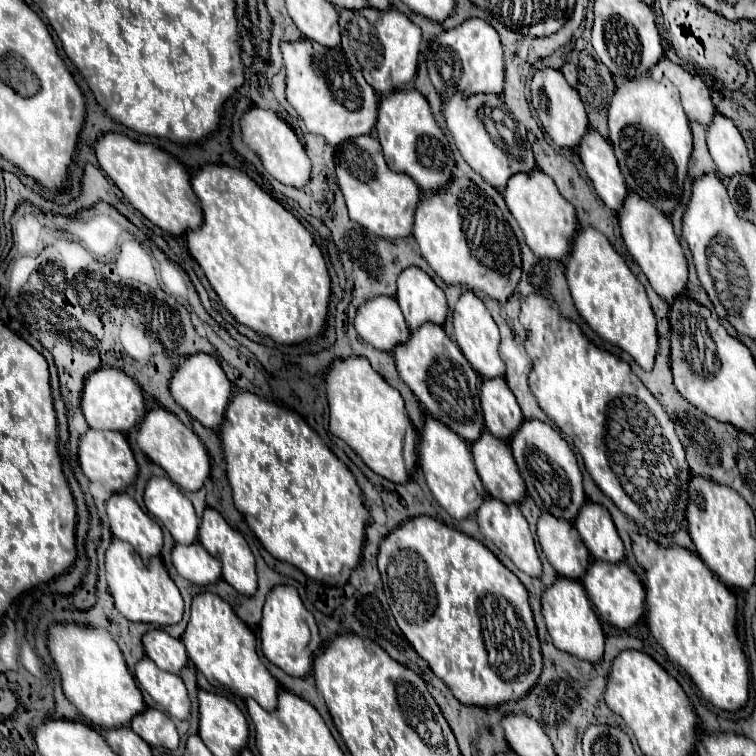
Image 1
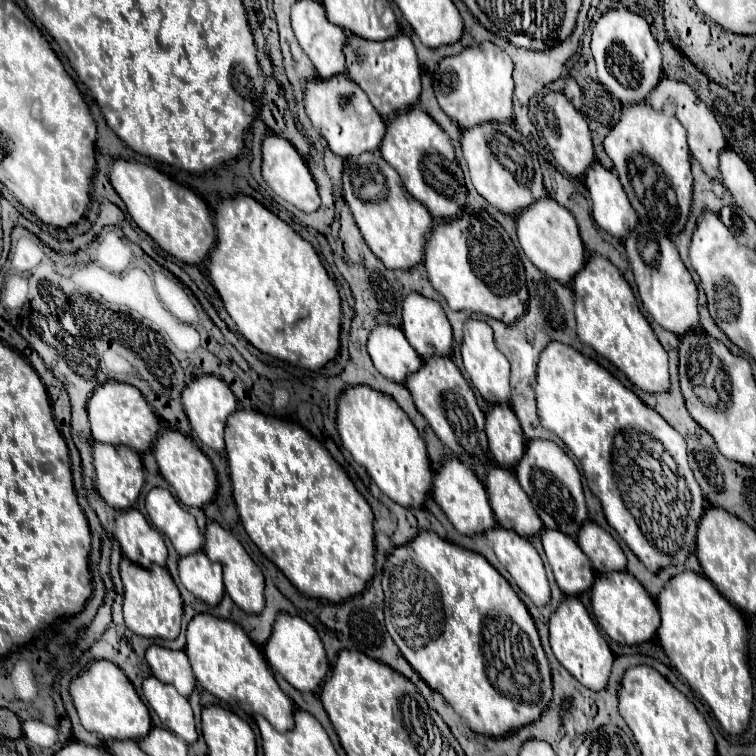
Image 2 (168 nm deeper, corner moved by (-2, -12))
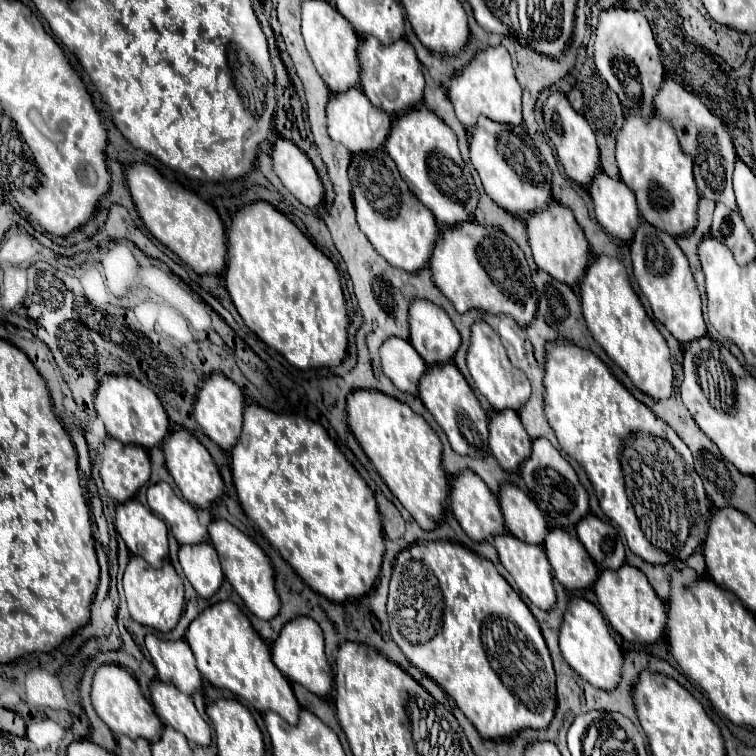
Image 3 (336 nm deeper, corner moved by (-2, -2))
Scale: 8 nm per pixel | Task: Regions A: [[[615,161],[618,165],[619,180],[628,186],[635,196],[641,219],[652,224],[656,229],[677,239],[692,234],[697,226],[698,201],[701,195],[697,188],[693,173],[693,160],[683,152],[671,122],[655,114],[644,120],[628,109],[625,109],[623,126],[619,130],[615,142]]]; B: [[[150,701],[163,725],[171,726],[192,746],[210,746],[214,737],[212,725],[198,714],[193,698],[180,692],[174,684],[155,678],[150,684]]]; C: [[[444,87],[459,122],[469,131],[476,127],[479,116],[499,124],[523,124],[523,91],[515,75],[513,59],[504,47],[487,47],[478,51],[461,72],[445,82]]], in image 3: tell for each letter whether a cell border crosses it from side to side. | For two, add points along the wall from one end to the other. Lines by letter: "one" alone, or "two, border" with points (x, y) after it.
A: one
B: one
C: one

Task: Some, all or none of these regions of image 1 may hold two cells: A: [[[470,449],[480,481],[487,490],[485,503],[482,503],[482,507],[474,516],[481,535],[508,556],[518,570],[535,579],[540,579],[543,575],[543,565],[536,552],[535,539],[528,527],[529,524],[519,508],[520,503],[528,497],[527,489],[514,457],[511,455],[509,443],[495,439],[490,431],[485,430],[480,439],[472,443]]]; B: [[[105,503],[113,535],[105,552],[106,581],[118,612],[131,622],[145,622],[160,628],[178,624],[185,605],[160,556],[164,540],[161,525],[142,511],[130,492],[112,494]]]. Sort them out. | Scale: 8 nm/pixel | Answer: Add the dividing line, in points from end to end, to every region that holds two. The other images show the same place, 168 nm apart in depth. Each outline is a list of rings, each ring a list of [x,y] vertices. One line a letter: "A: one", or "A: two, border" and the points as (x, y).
A: two, border (487, 496), (491, 495), (507, 504), (516, 503), (518, 505)
B: two, border (113, 537), (118, 537), (128, 542), (145, 561), (149, 557), (159, 555)

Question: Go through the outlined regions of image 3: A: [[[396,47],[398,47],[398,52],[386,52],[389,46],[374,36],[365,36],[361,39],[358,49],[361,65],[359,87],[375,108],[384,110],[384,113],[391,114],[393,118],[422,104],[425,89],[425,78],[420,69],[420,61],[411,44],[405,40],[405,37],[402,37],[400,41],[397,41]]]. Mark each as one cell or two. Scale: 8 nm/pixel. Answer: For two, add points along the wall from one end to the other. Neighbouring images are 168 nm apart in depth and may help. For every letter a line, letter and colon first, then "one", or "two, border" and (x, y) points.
A: one

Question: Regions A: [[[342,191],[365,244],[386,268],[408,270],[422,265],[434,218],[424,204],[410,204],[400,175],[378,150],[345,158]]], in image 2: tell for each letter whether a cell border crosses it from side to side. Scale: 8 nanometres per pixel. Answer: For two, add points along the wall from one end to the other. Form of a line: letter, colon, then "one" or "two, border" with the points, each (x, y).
A: one

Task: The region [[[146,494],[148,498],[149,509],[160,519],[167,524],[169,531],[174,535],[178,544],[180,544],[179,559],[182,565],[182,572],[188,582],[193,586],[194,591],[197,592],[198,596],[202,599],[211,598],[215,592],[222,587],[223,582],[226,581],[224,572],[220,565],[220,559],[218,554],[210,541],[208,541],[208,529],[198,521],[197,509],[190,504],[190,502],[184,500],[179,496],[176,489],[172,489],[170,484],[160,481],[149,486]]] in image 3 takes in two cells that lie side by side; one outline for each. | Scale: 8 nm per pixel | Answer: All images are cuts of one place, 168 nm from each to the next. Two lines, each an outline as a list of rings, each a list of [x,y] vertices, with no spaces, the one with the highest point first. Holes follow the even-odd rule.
[[[163,481],[149,487],[149,509],[167,524],[178,544],[194,545],[208,540],[208,529],[198,521],[197,509],[182,499],[176,489]]]
[[[210,541],[180,545],[182,572],[202,599],[211,598],[226,581],[218,554]]]

